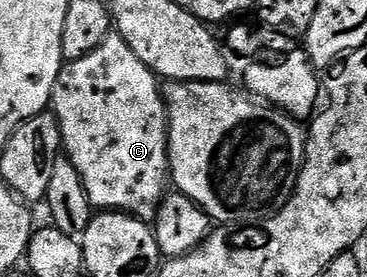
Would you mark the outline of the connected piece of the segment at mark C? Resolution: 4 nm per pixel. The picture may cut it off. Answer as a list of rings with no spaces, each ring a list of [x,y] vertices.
[[[112,34],[105,38],[105,42],[101,42],[101,46],[97,46],[97,50],[93,50],[93,54],[85,54],[85,58],[77,58],[64,63],[51,95],[50,107],[55,113],[59,129],[61,130],[61,138],[63,139],[62,151],[65,153],[66,159],[70,160],[73,166],[77,166],[77,174],[81,174],[81,182],[85,182],[85,190],[91,199],[92,209],[127,212],[129,215],[137,216],[143,221],[154,221],[155,215],[159,212],[159,204],[169,191],[167,107],[163,101],[160,77],[156,76],[149,66],[145,66],[145,62],[141,62],[141,58],[137,58],[137,54],[133,54],[129,42],[125,42],[123,36]]]

